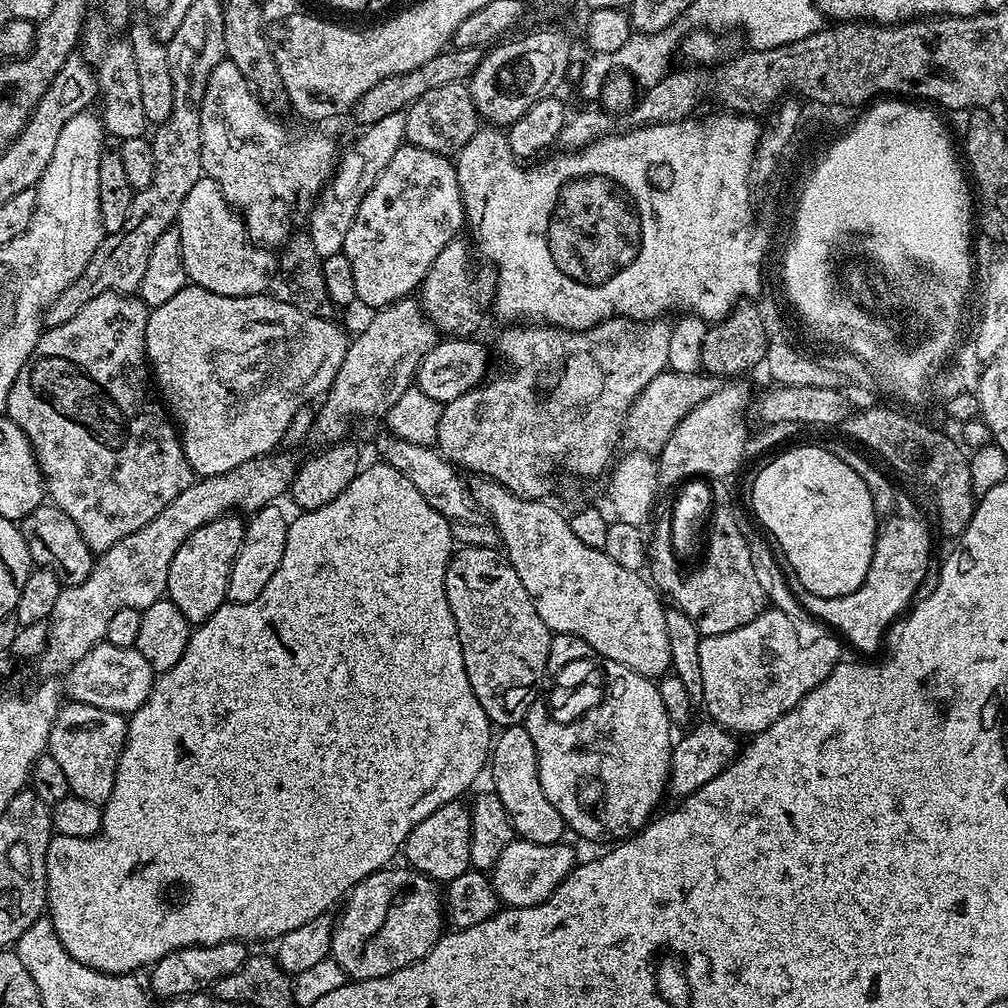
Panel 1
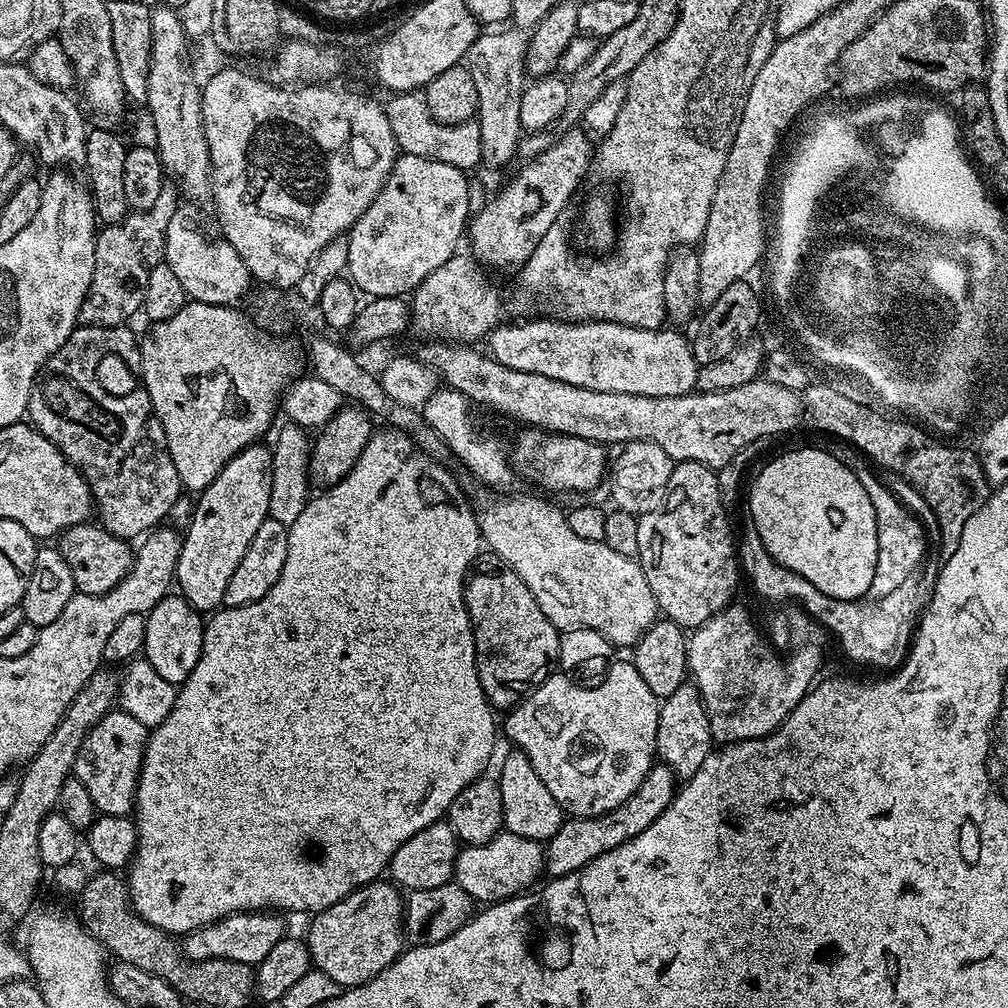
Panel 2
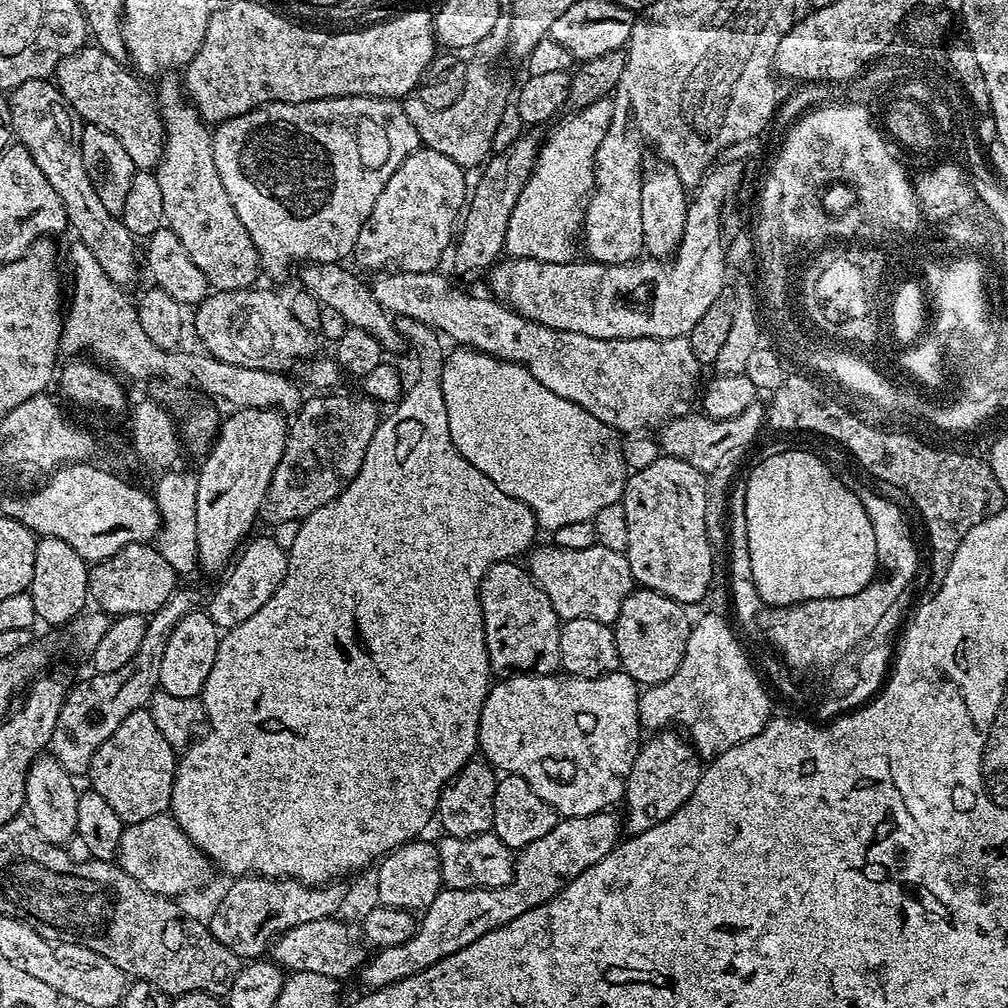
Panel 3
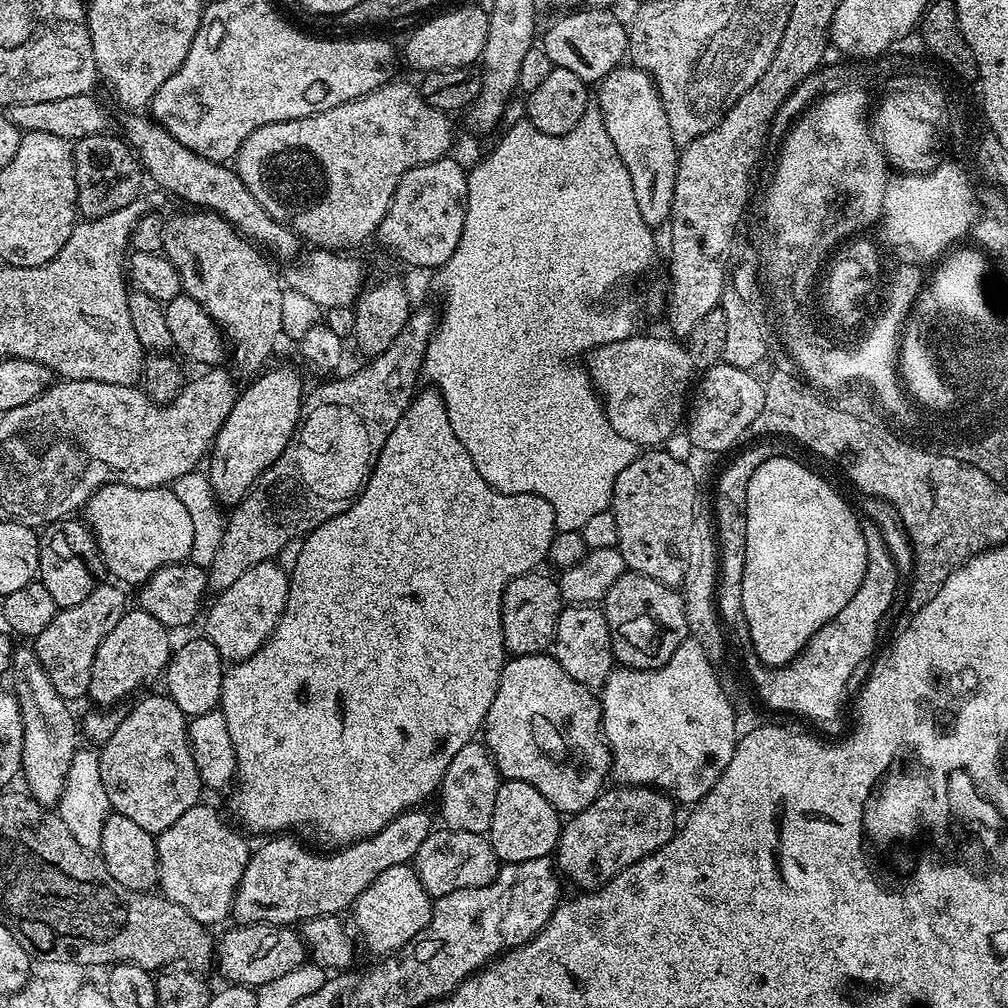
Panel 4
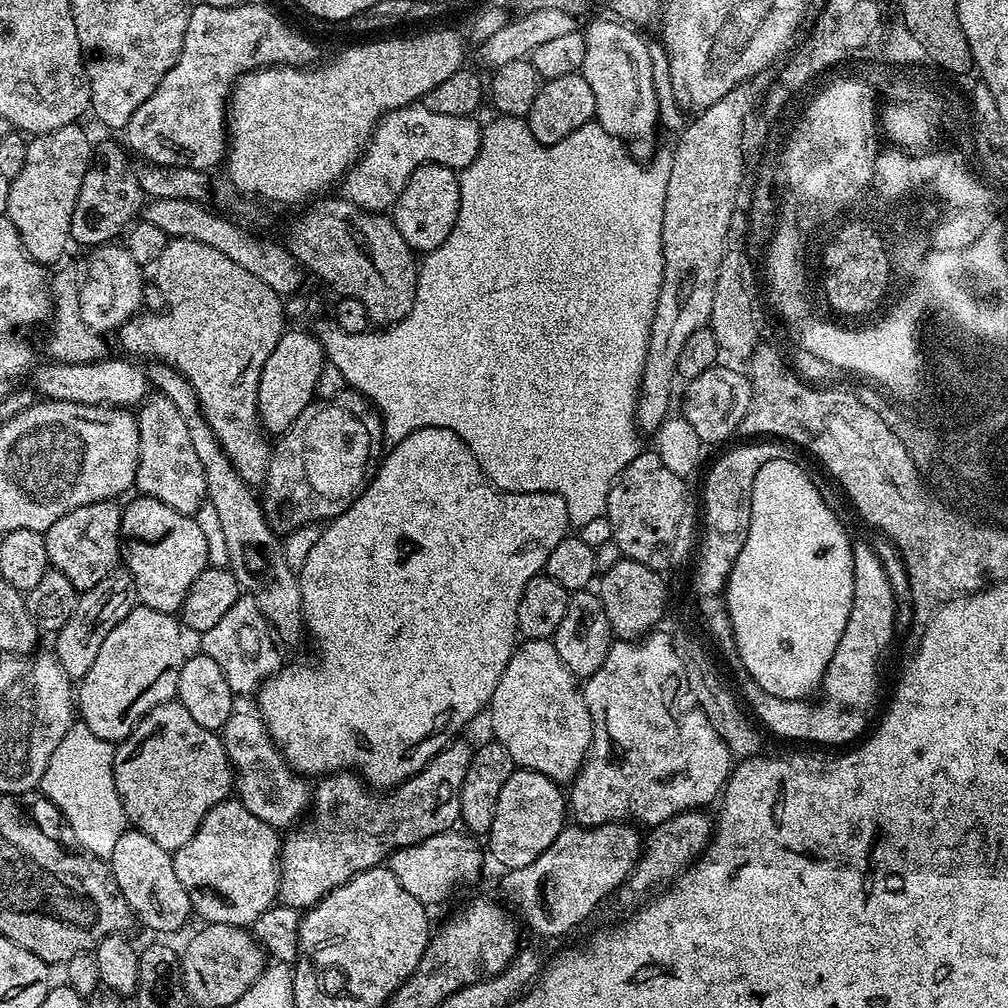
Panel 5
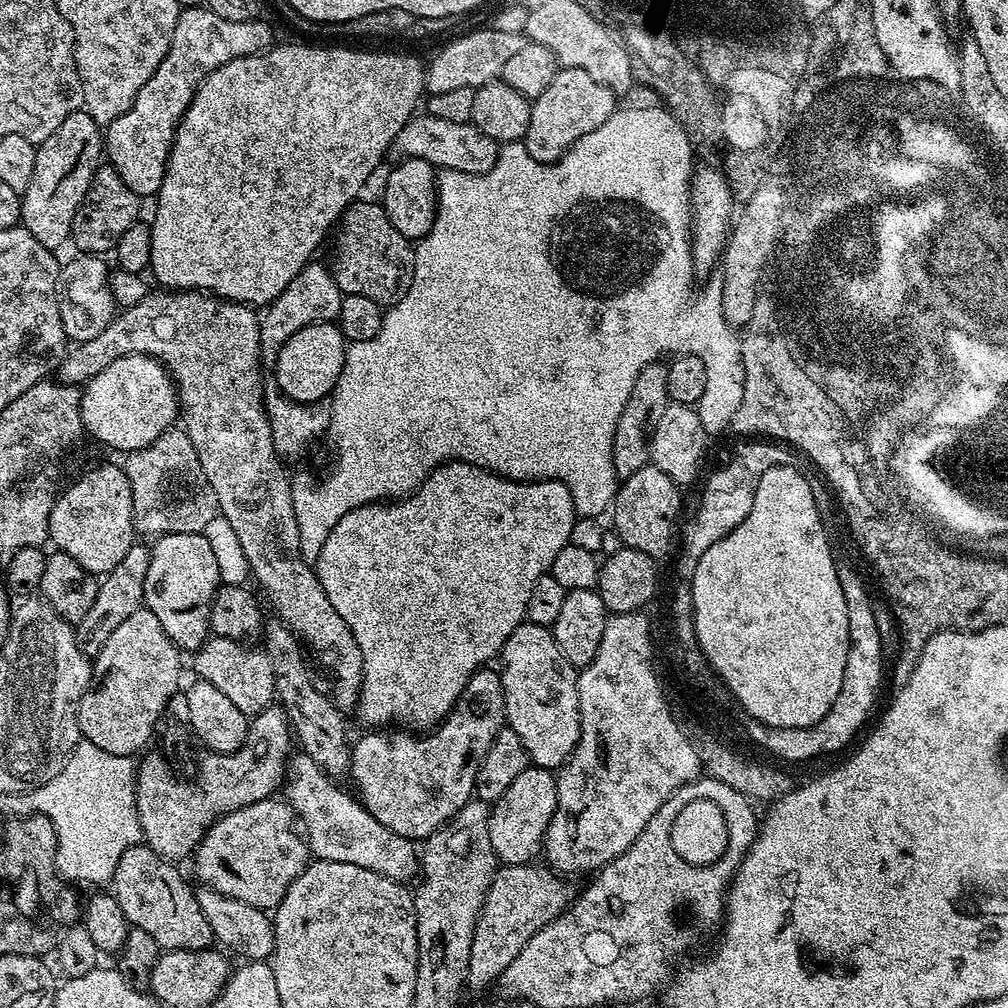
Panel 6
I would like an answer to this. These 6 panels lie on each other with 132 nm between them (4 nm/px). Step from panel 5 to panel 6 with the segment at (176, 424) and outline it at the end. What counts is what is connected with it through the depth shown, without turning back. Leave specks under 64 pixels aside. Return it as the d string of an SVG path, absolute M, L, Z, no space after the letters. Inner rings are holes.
M173 426L163 432L150 446L134 450L123 457L122 467L130 478L130 494L134 498L132 524L137 533L145 532L148 538L166 534L194 534L218 515L214 486L202 471L194 442L190 442L183 427Z

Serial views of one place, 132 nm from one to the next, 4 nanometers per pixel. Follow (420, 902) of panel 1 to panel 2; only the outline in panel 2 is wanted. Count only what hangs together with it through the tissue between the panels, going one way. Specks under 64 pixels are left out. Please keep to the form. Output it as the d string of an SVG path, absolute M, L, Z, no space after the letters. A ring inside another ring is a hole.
M373 882L371 884L363 884L360 888L355 888L346 898L342 898L338 902L334 902L334 906L330 906L325 912L315 913L312 924L312 929L306 935L306 943L308 946L308 953L312 955L312 963L317 969L326 974L330 974L330 978L334 978L334 982L340 985L341 989L345 988L359 988L361 984L370 982L379 972L386 970L400 957L400 953L405 951L406 937L404 935L404 901L405 897L402 895L401 889L395 883L387 882L388 884L380 884L384 882Z

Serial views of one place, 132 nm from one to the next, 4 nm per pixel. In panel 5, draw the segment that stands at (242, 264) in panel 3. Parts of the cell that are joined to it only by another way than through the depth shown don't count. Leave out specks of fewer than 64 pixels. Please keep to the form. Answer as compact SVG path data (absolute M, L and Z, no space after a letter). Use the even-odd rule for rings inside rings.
M169 239L166 250L162 250L162 258L155 262L154 271L154 282L158 290L162 290L166 310L137 314L127 320L118 330L121 346L133 352L128 353L133 357L152 356L148 358L177 368L190 382L200 403L200 413L240 477L249 486L263 485L273 445L260 422L260 411L256 405L258 382L262 366L266 366L266 358L270 358L274 346L278 346L286 331L285 301L270 290L266 282L254 278L250 270L242 270L238 262L230 262L222 250L214 250L197 240Z

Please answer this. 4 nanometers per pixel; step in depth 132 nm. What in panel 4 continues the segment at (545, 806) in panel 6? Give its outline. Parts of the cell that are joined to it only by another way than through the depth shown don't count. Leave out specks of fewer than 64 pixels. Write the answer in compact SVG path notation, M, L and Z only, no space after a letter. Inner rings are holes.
M504 780L494 798L494 818L490 818L487 837L497 860L505 864L530 862L530 858L551 857L560 841L561 813L530 782Z

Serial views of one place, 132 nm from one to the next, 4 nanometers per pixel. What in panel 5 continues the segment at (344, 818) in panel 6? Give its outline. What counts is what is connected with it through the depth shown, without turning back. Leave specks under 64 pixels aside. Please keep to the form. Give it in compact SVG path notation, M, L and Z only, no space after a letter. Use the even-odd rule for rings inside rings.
M236 710L223 728L219 729L218 735L234 773L235 795L244 803L246 810L250 810L254 818L266 822L271 828L291 829L309 811L313 789L305 777L288 767L288 761L268 735L264 721L259 715L252 713L251 716L248 712ZM456 831L439 832L414 846L399 848L386 861L386 866L392 871L394 878L398 878L402 890L407 890L425 906L442 903L459 884L474 879L484 864L485 853L482 848L480 853L480 848L476 845L479 843L471 835Z

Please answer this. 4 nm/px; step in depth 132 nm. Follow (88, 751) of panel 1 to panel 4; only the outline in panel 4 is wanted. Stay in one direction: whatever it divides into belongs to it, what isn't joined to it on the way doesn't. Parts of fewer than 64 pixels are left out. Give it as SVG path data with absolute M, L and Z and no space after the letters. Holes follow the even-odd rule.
M166 694L144 696L128 713L125 711L120 717L118 730L110 734L99 753L102 786L106 786L106 798L111 811L132 819L136 825L142 826L142 830L159 834L174 826L174 822L178 822L178 818L182 818L190 806L201 803L202 785L192 744L188 741L188 720Z

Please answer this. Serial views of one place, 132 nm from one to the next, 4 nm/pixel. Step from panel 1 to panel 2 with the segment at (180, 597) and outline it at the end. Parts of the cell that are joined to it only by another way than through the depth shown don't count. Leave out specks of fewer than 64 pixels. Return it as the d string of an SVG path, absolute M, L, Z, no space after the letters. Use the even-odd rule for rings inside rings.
M255 442L243 448L226 462L226 466L222 466L214 482L199 493L197 500L200 501L194 504L187 521L188 529L183 529L175 583L179 595L201 614L215 613L223 605L226 586L230 586L230 577L238 562L242 562L250 538L254 538L258 526L269 519L272 453L262 445Z

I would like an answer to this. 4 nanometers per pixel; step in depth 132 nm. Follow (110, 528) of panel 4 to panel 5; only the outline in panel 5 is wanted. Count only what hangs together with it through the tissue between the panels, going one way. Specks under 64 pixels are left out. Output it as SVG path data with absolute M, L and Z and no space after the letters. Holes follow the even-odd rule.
M137 495L135 499L128 505L125 503L120 514L123 567L131 576L139 603L143 607L173 614L179 613L190 586L198 578L198 574L209 567L202 526L192 516L183 516L178 510L170 510L170 506L166 506L154 498Z

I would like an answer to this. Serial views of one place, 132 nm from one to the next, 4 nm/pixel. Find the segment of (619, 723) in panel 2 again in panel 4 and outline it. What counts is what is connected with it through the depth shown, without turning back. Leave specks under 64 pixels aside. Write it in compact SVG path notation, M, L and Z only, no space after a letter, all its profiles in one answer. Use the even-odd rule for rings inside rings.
M555 655L517 656L505 663L498 682L498 690L494 694L494 702L490 702L490 710L484 719L482 740L488 751L491 752L492 761L496 763L496 768L500 771L504 780L530 782L530 786L534 786L534 790L538 790L538 794L542 794L542 798L546 798L546 802L553 804L556 811L561 814L571 814L586 810L586 806L590 806L590 802L594 802L600 796L600 793L605 791L606 783L604 784L604 779L609 779L610 776L612 753L608 751L608 741L604 739L602 731L600 701L593 689L574 682L574 678L570 678L570 674L566 674L566 670L562 670L562 666L558 666Z

